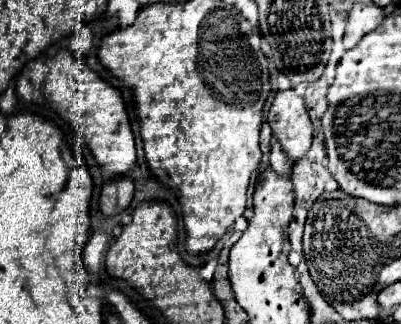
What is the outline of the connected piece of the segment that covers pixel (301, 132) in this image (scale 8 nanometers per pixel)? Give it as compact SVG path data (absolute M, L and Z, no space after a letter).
M295 90L277 92L267 122L289 158L303 158L311 148L311 120L301 96Z

